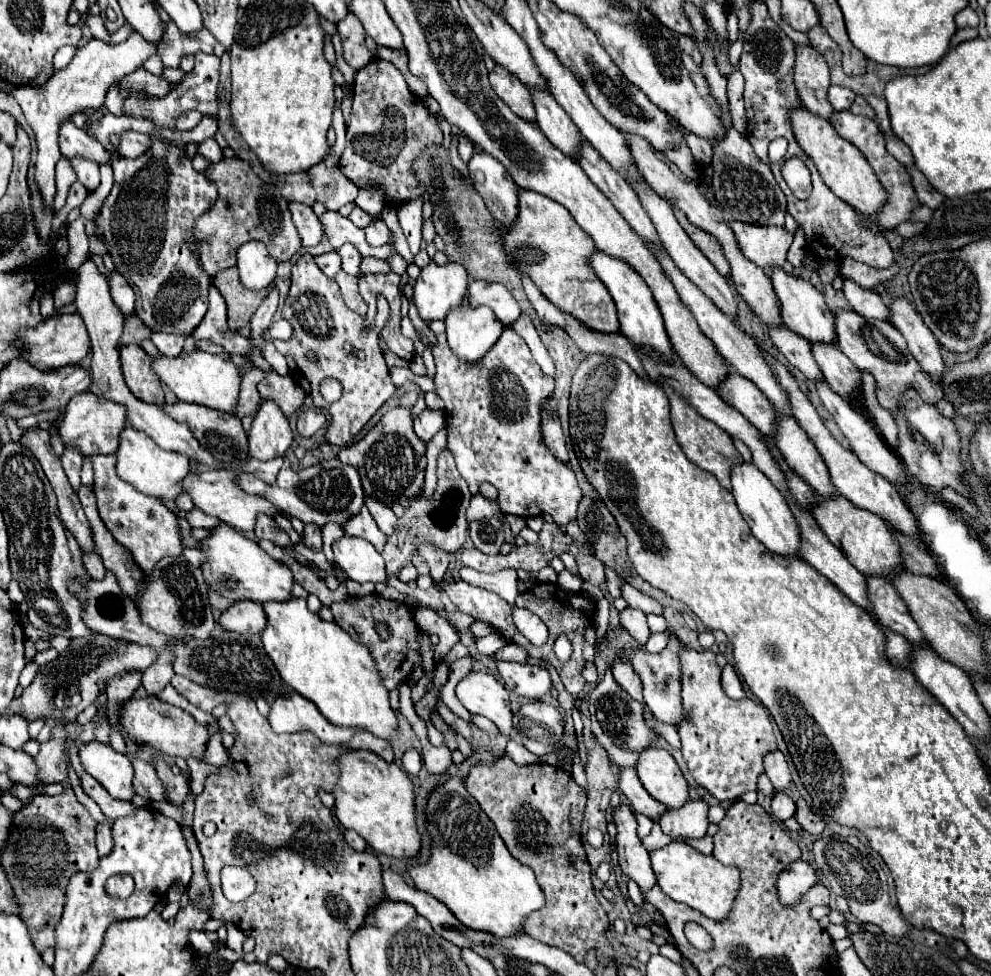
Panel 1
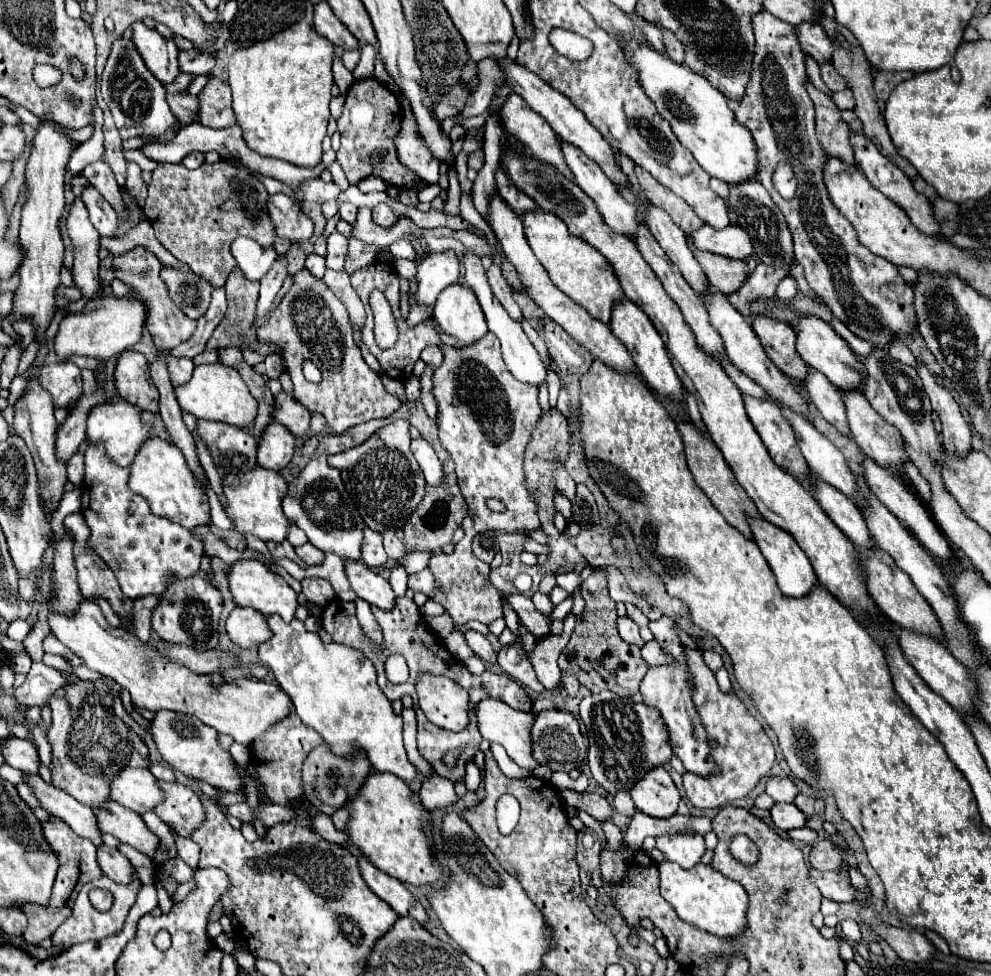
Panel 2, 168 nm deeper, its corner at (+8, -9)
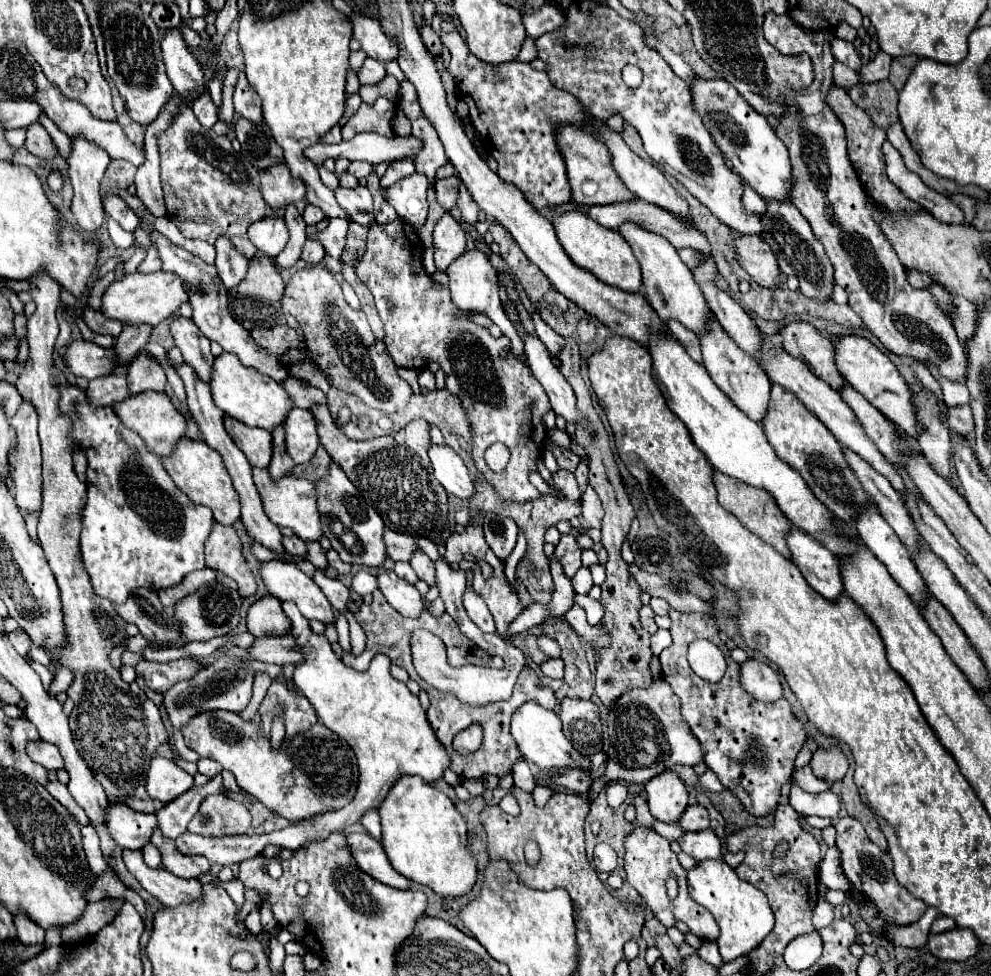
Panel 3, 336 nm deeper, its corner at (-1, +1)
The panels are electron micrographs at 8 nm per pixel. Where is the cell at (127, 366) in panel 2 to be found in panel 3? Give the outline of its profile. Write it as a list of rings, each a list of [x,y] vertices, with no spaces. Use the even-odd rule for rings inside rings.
[[[140,352],[130,364],[128,364],[128,390],[130,394],[140,394],[146,390],[154,392],[164,392],[166,386],[166,376],[156,358],[152,358],[146,352]]]

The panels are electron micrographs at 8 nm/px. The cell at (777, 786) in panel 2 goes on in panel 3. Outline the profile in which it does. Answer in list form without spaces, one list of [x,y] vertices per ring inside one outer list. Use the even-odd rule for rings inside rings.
[[[806,764],[802,768],[798,768],[794,774],[792,774],[792,782],[798,784],[802,790],[806,792],[826,792],[832,784],[826,782],[826,780],[818,780],[814,774],[812,774],[812,768]]]

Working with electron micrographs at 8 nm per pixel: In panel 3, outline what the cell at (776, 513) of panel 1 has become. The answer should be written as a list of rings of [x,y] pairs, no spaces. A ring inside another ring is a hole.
[[[792,524],[786,534],[786,544],[790,548],[790,560],[798,564],[802,576],[818,594],[834,600],[844,592],[836,556],[832,556],[828,548],[820,548],[812,536],[804,536],[804,532],[800,532],[800,528],[792,528]]]

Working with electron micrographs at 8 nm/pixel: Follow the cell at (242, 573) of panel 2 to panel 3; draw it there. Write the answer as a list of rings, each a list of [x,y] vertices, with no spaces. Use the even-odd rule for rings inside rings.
[[[280,560],[260,562],[260,576],[272,596],[278,600],[292,600],[308,620],[320,620],[324,624],[334,622],[330,602],[314,580],[296,564]]]

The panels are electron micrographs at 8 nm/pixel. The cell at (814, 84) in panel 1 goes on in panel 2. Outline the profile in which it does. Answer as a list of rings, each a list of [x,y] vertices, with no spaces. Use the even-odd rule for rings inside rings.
[[[811,82],[807,84],[807,92],[811,94],[811,100],[815,102],[815,120],[817,120],[817,134],[819,140],[823,142],[825,150],[829,156],[835,156],[843,160],[845,164],[855,166],[853,158],[853,148],[849,144],[851,130],[849,126],[841,120],[839,108],[835,102],[825,96],[821,90],[817,90]]]

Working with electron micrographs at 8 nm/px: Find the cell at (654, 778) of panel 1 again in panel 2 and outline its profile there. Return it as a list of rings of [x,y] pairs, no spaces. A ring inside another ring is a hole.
[[[665,768],[649,772],[629,794],[635,808],[653,818],[669,818],[677,814],[677,804],[681,800],[679,790]]]

